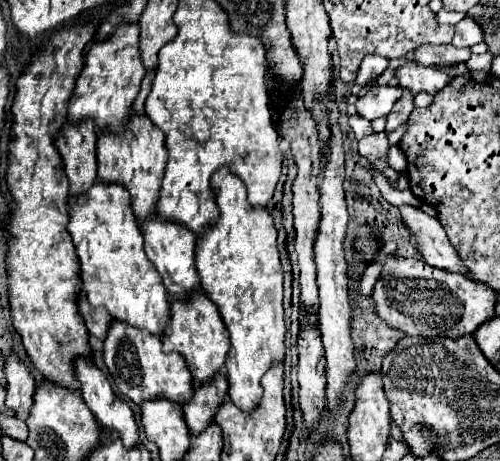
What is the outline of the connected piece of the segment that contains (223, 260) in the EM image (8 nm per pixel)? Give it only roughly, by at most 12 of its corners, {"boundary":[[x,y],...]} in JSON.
{"boundary":[[227,169],[219,221],[195,243],[229,333],[231,401],[261,403],[285,357],[273,217]]}

